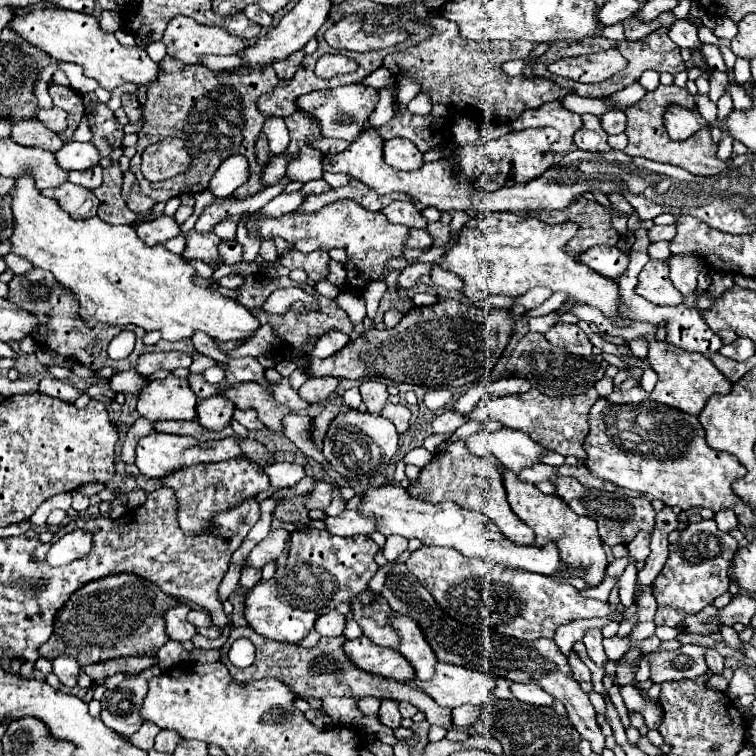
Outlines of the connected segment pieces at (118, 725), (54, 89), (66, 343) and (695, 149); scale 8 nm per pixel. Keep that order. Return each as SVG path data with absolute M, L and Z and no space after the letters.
M143 672L125 678L117 688L107 690L105 698L101 700L101 720L105 726L125 734L127 738L133 736L143 724L143 718L139 716L139 704L143 704L143 696L147 696L147 676Z
M49 82L49 94L53 98L53 104L59 106L59 108L63 108L69 114L69 126L63 132L57 134L63 142L69 142L71 136L73 136L73 132L75 132L75 128L81 122L81 116L85 114L83 98L73 88L59 86L59 84L53 84L53 82Z
M39 268L23 274L23 276L13 276L13 280L9 282L9 300L13 304L17 304L19 308L23 310L29 310L33 314L45 314L49 316L49 324L47 324L47 332L43 334L33 334L35 340L43 342L41 346L43 348L51 348L51 350L57 350L59 354L63 356L71 356L71 358L77 358L81 364L85 364L87 368L91 370L99 370L103 366L111 366L115 370L133 370L135 368L135 362L137 358L143 354L143 352L169 352L169 350L179 350L179 352L185 352L189 356L193 356L197 350L193 346L191 340L179 340L179 342L167 342L167 340L161 340L157 342L155 346L145 346L143 344L143 336L145 336L145 330L139 328L139 326L133 326L131 330L137 334L137 344L135 344L135 350L131 352L129 358L125 360L111 360L107 356L107 344L111 342L111 338L115 334L119 334L121 330L125 330L125 326L108 326L107 324L98 324L95 328L87 327L87 324L83 324L83 320L79 320L79 304L75 304L75 296L71 296L71 292L67 292L67 288L59 286L59 282L55 280L55 276L51 276L51 272L43 272Z
M661 84L655 92L645 94L635 106L625 110L625 116L627 116L625 134L629 136L629 144L627 144L625 152L629 156L643 156L643 158L649 158L655 162L681 166L687 172L697 174L697 176L715 176L715 174L723 172L729 164L727 164L727 160L717 158L717 144L711 140L711 130L707 126L683 142L675 142L667 136L667 130L663 128L663 112L665 112L667 104L683 104L683 108L695 108L695 98L687 92L687 88L679 88L675 84L671 84L671 86Z

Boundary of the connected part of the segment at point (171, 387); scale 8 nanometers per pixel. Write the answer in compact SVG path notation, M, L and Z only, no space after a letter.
M171 374L163 380L149 380L149 384L139 394L137 412L147 420L195 420L197 416L195 406L197 406L197 396L191 390L189 380Z

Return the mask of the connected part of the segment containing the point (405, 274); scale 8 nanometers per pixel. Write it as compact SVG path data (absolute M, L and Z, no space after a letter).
M417 262L417 264L409 264L401 274L399 274L399 288L413 288L413 284L421 278L421 276L425 276L425 274L431 274L431 270L433 270L433 266L435 266L435 262L433 264L423 264L423 262Z

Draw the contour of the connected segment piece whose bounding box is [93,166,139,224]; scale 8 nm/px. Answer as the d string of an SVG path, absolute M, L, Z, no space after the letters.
M111 166L103 170L103 184L95 188L95 196L99 198L97 216L109 224L131 224L139 218L139 214L131 212L121 198L121 170L119 166Z

